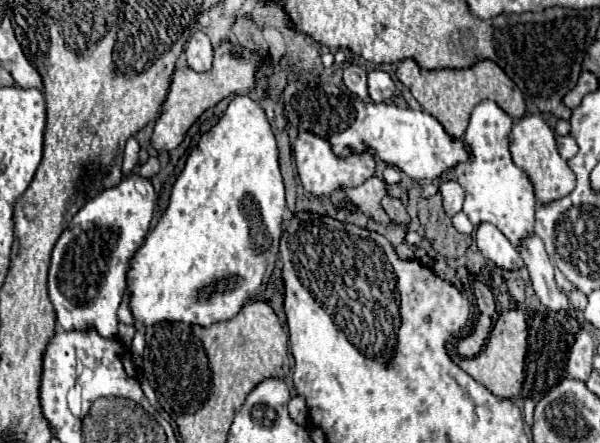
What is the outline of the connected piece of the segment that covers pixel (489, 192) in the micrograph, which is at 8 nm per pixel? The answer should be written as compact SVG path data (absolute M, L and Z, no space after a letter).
M484 100L480 102L470 116L468 130L464 134L464 142L472 150L470 162L462 162L454 168L458 184L466 192L464 214L470 218L474 226L482 222L490 222L512 242L512 246L520 246L520 238L532 234L534 230L534 210L536 198L534 188L528 176L514 166L508 150L508 134L514 126L512 116L508 116L496 102Z

